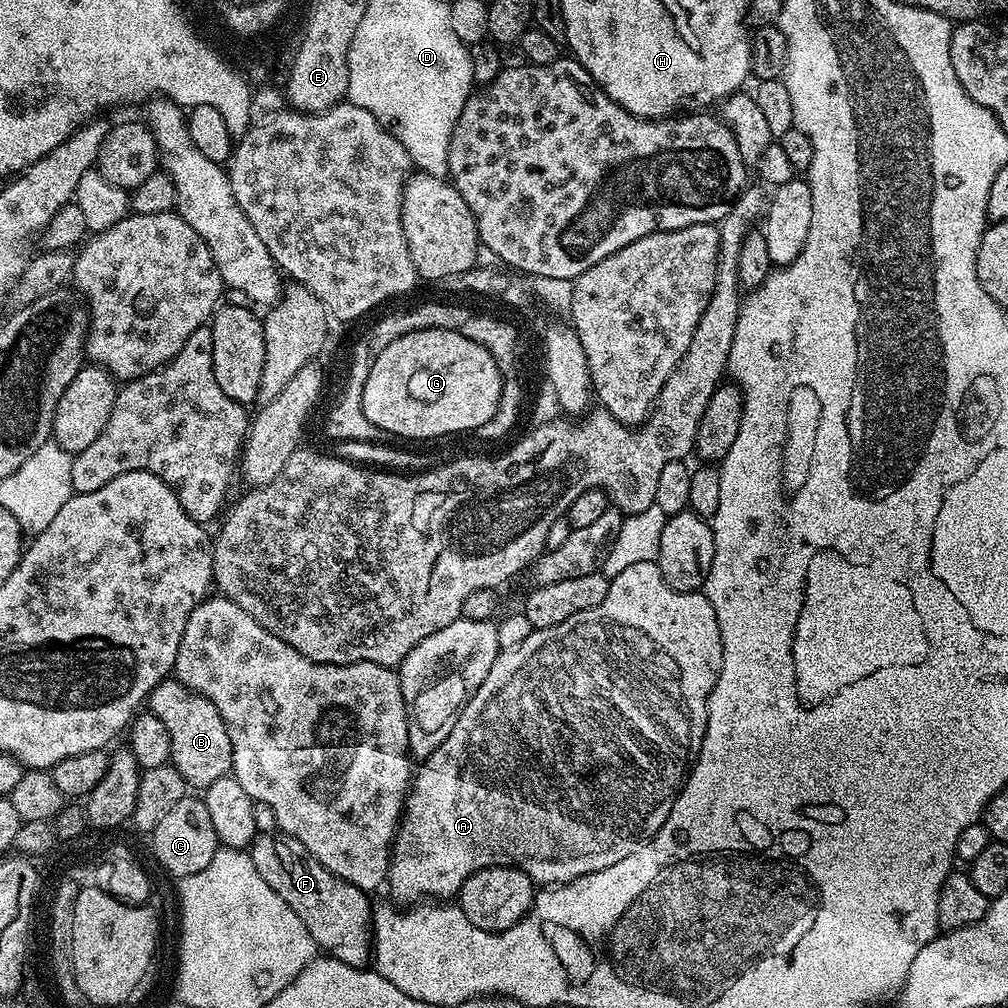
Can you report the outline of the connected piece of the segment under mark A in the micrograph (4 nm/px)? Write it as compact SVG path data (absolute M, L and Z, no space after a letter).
M655 562L626 566L622 574L609 579L606 598L602 598L598 606L582 610L582 614L558 622L558 626L535 629L526 642L503 649L494 666L490 666L490 674L486 674L464 705L458 722L454 722L454 730L446 734L446 742L415 769L408 798L404 801L404 815L392 841L392 858L388 861L386 888L392 891L391 899L412 906L425 898L452 898L470 874L494 866L522 870L536 886L568 884L574 878L606 870L606 866L614 866L614 862L622 862L622 858L634 854L638 845L650 840L662 822L666 822L700 752L708 721L708 699L714 682L720 677L723 653L718 618L703 591L674 590L664 581L660 565Z

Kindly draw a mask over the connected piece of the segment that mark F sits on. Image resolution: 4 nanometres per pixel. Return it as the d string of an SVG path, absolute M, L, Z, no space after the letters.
M266 832L257 835L250 845L250 855L258 874L266 878L266 886L302 918L302 926L310 930L317 949L355 968L365 967L372 955L372 913L369 893L358 890L350 882L330 874L293 836Z

